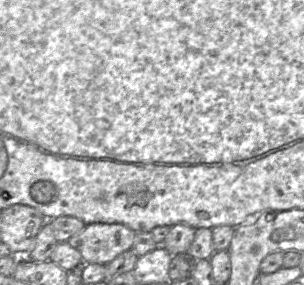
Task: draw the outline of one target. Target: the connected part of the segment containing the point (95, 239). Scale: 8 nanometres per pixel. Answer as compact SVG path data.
M87 224L67 243L76 248L85 264L106 265L131 249L136 232L124 224Z

